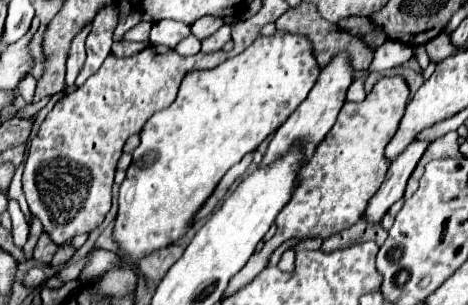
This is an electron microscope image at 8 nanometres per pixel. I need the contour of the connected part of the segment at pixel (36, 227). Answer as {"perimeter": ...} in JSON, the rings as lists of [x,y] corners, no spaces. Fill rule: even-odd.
{"perimeter":[[[31,214],[31,234],[29,234],[29,240],[27,240],[27,244],[25,244],[25,252],[27,252],[27,254],[33,250],[33,246],[37,244],[37,240],[39,240],[41,234],[43,234],[43,224]]]}

